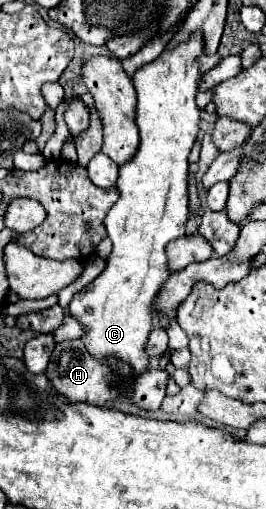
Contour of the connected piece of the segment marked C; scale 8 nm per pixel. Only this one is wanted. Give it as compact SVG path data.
M200 31L192 35L188 41L180 43L174 51L164 51L156 61L140 67L132 75L132 83L138 93L138 107L136 107L136 125L140 129L140 147L132 161L120 167L118 189L120 199L108 211L104 225L108 237L114 243L112 253L106 259L106 269L80 293L76 293L70 301L68 313L82 325L84 335L80 337L84 347L94 359L116 357L132 367L132 377L138 377L148 369L148 353L146 341L154 327L154 301L158 291L170 277L166 245L184 235L184 225L188 221L188 155L200 131L200 113L196 105L196 91L198 91L198 57L204 53L202 49Z

